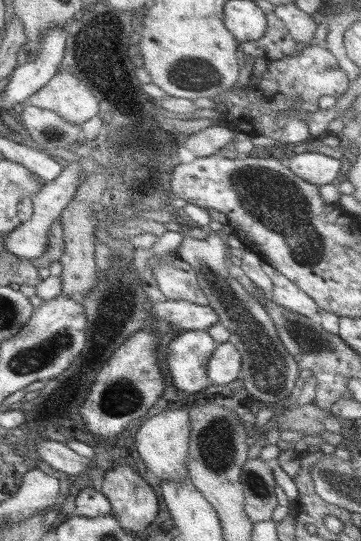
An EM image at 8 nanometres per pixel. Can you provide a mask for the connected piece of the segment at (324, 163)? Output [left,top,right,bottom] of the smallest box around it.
[288,151,342,186]

